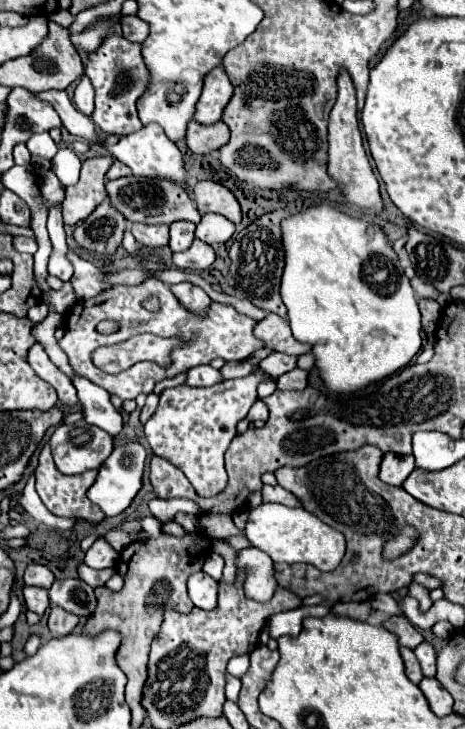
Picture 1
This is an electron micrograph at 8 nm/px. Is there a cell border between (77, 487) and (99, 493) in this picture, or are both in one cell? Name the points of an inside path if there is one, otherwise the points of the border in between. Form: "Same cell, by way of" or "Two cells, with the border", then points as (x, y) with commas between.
Two cells, with the border (98, 470), (98, 475), (95, 479), (95, 482), (87, 491), (87, 497), (95, 505), (98, 505), (101, 508), (101, 511), (105, 514), (106, 518)

